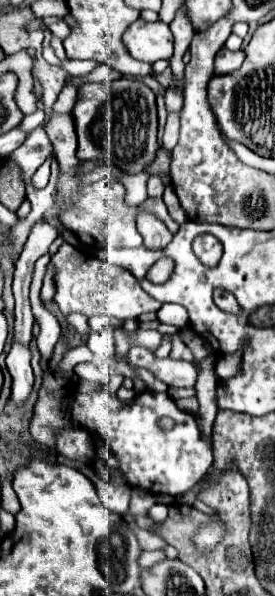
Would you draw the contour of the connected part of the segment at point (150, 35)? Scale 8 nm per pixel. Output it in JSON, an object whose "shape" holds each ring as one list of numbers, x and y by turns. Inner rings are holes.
{"shape":[[135,20,135,24,131,24,131,28,125,32,123,42,127,44,131,56,141,62,153,64,157,60,169,60,173,56,173,34,161,20]]}

